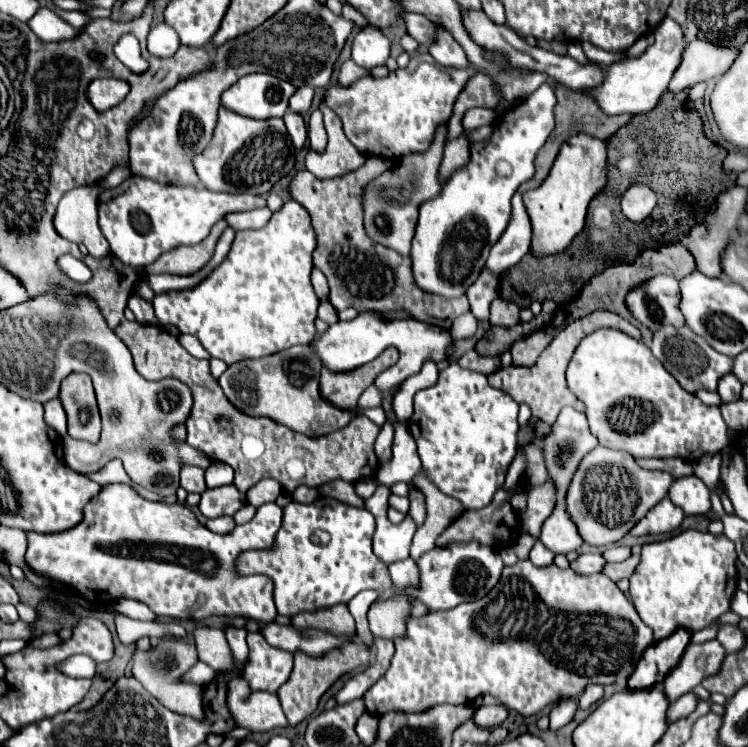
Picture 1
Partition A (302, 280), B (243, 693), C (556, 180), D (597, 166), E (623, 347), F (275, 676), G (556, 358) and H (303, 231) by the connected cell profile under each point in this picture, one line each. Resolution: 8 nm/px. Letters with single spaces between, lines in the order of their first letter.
A H
B
C D
E
F
G

